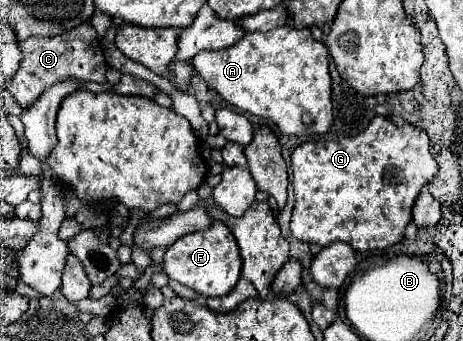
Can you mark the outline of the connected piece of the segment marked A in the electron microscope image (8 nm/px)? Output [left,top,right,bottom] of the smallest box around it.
[191,25,333,135]

